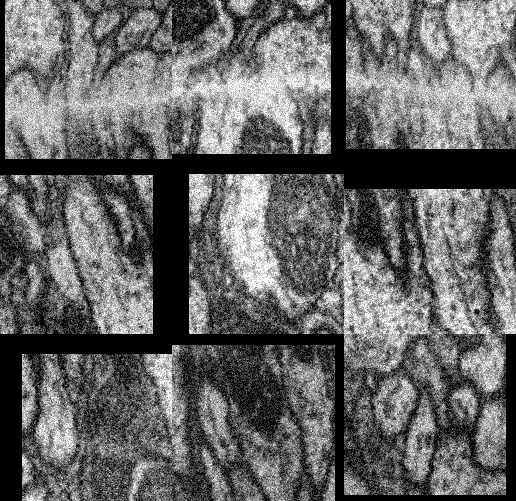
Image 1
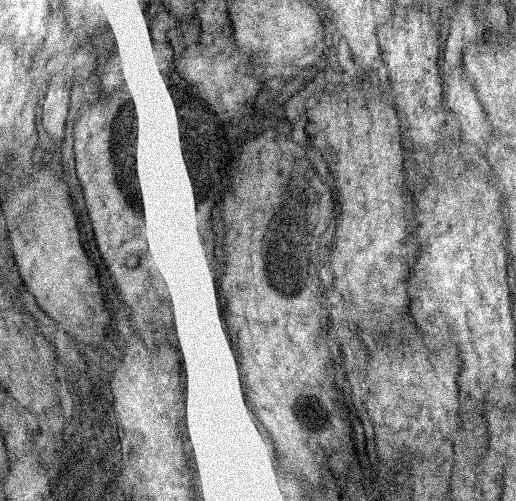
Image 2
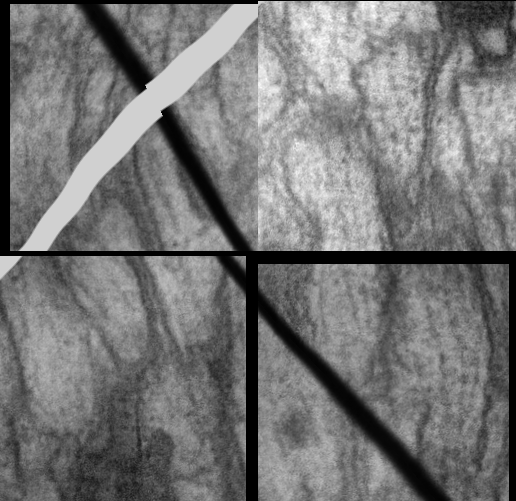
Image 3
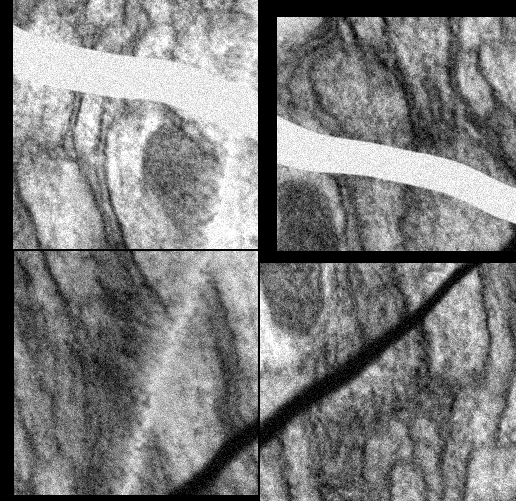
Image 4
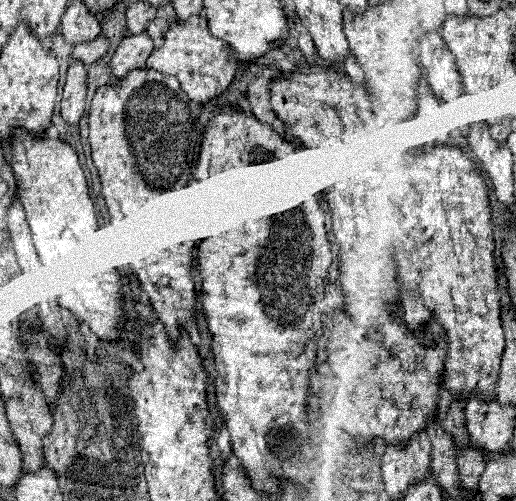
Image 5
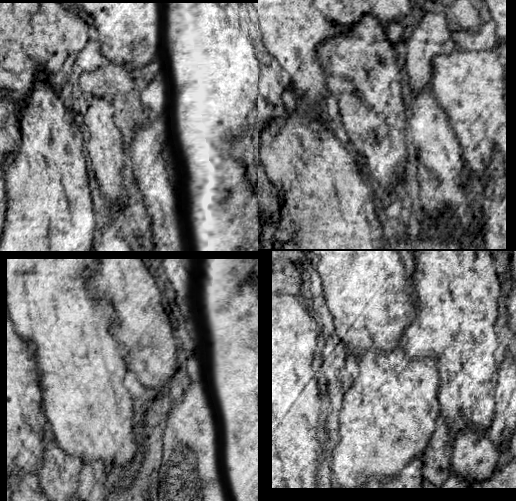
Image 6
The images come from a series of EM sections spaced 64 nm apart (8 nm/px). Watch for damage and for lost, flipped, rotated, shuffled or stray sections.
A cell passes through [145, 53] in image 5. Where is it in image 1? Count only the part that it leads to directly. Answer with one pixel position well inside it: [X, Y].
[136, 33]

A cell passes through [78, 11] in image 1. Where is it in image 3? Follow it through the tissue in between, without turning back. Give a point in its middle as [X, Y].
[101, 81]

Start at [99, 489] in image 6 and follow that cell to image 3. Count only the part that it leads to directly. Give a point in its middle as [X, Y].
[60, 469]

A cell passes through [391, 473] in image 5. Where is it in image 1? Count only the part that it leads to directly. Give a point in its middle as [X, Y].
[396, 402]

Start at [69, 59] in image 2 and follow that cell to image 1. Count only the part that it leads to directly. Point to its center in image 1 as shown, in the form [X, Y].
[110, 21]

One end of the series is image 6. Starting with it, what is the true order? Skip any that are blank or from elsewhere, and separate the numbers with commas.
6, 3, 2, 5, 4, 1

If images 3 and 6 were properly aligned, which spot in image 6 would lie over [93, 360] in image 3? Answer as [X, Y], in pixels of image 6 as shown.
[111, 372]

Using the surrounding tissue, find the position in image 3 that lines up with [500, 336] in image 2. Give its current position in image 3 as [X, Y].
[474, 381]

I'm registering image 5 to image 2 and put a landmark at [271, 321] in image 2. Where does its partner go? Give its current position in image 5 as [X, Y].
[265, 350]

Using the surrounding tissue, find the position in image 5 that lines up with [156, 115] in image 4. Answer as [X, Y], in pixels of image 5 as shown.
[139, 73]

